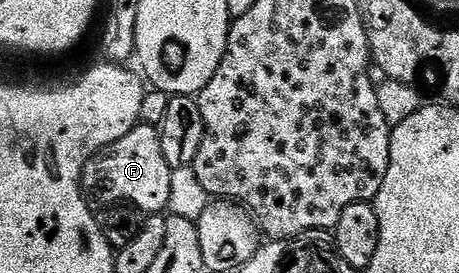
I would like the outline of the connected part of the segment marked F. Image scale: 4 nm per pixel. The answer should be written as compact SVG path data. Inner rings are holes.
M139 122L132 130L128 130L128 134L124 134L124 138L109 144L82 167L82 191L95 205L98 203L98 206L114 206L119 202L125 202L143 214L162 214L169 209L172 169L168 166L168 158L164 158L161 131L155 125L153 128L146 123Z

